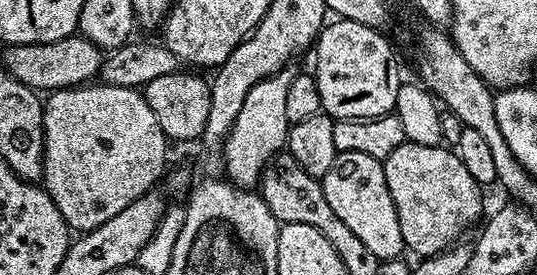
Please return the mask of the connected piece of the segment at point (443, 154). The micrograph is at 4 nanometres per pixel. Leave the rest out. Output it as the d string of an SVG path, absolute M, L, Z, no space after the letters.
M406 141L383 161L387 189L391 189L391 201L395 201L395 213L399 217L399 233L403 233L406 248L414 251L417 257L437 255L446 251L462 238L461 235L481 215L482 188L467 173L463 161L459 161L456 150L445 145L415 145Z

